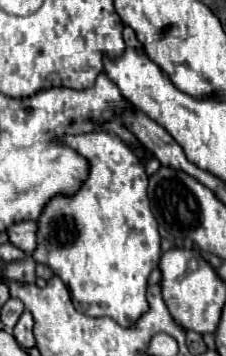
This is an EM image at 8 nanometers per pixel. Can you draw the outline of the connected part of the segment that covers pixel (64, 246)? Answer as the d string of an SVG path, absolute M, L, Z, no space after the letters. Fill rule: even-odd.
M109 131L55 139L89 161L89 175L73 195L55 195L37 223L35 263L53 269L69 287L77 311L111 317L129 327L147 311L147 277L161 259L161 237L147 199L147 173L135 151Z

